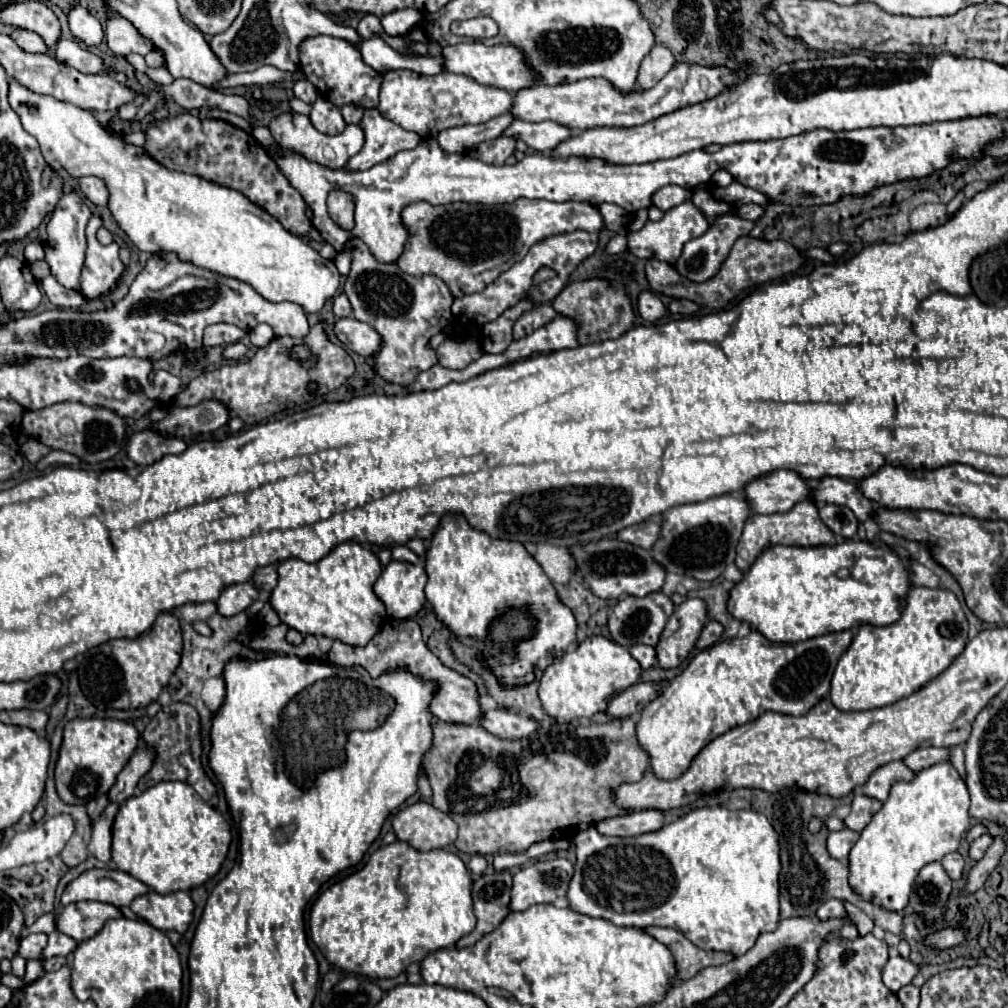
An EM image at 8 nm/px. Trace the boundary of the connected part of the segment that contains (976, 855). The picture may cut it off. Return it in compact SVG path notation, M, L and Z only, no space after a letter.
M982 834L978 840L974 840L970 844L970 858L980 860L984 856L984 852L988 850L988 846L990 846L990 834Z

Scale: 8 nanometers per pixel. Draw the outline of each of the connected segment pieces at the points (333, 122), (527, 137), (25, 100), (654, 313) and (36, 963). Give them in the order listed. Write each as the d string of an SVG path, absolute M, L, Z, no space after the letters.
M322 96L312 104L310 122L322 134L340 134L346 128L346 122L344 122L340 110Z
M514 120L504 132L504 136L524 140L528 148L536 152L550 152L554 150L562 140L570 136L570 130L562 124L554 122L522 122Z
M16 80L10 82L10 106L14 108L14 112L18 112L26 132L30 132L38 140L42 156L54 170L64 168L76 178L98 176L106 182L110 190L108 208L112 210L118 226L138 246L138 250L152 254L174 252L182 262L190 262L214 274L250 284L268 302L294 302L302 306L304 314L322 310L324 302L336 294L340 286L340 274L334 262L324 260L316 250L304 244L298 236L290 234L276 218L272 218L260 206L252 204L240 192L220 186L216 182L208 182L200 176L168 170L150 156L146 156L138 146L124 144L122 138L110 136L110 132L106 132L88 110L54 100L52 96L38 96L28 88L22 88L22 84L18 84Z
M642 292L638 298L638 312L644 320L656 322L662 318L662 302L652 292Z
M30 960L30 962L26 964L26 976L24 976L24 980L26 980L26 984L32 984L32 982L38 980L42 974L44 974L44 970L42 970L40 960Z

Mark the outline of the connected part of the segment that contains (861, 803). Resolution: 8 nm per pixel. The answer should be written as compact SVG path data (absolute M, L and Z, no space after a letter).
M856 794L854 800L852 800L852 810L850 814L844 818L844 824L850 828L850 830L856 830L856 832L862 832L864 826L872 820L872 816L880 810L882 802L876 800L876 798L870 798L866 794Z

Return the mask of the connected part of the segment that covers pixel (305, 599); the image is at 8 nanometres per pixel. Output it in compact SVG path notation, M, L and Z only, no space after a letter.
M344 542L344 544L336 546L328 556L324 556L320 562L314 562L314 564L308 564L298 558L288 558L288 560L280 562L278 564L280 576L278 576L276 588L272 590L270 602L272 602L272 608L276 610L280 622L302 632L304 636L306 634L328 636L332 640L340 640L350 646L366 646L386 618L384 604L374 594L374 582L378 580L380 572L382 572L382 566L370 550L362 548L356 542Z

